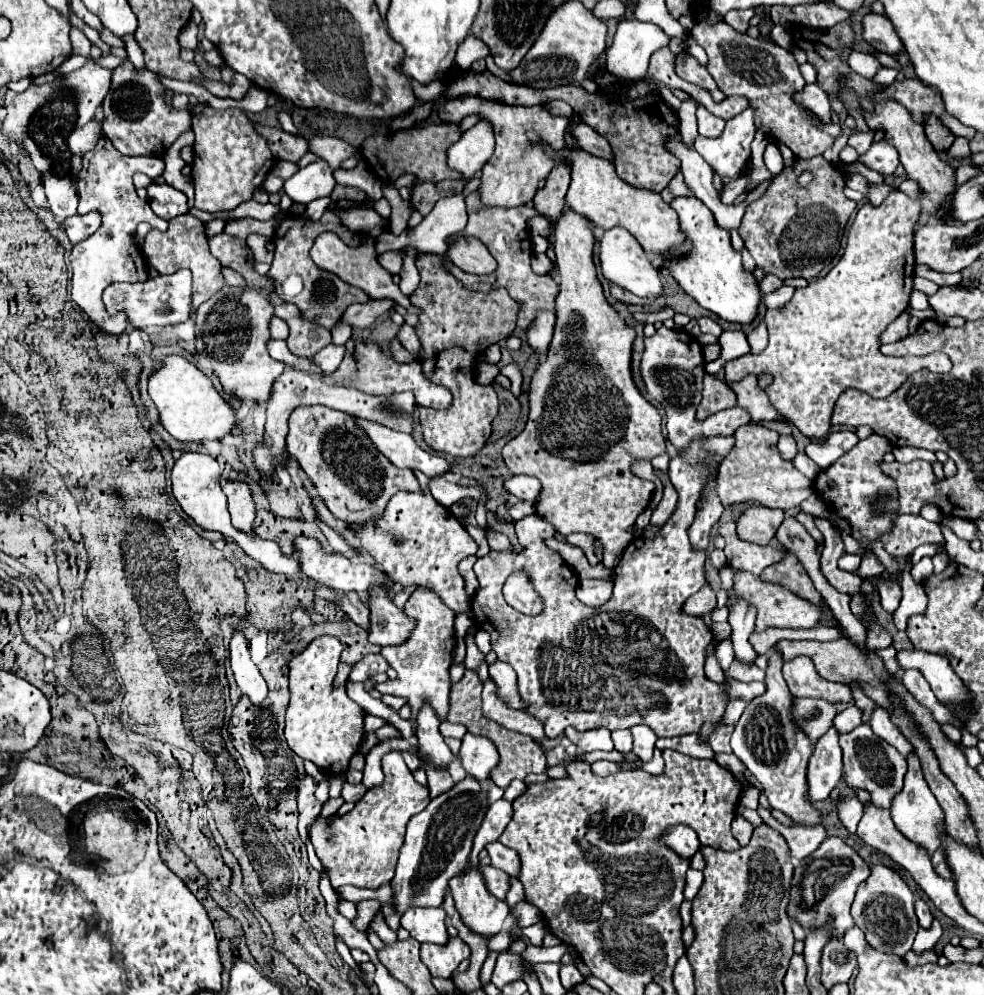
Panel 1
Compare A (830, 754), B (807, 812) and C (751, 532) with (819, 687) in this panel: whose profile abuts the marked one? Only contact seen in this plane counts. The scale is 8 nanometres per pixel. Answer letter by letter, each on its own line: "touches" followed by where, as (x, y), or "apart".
A: apart
B: touches (786, 683)
C: apart

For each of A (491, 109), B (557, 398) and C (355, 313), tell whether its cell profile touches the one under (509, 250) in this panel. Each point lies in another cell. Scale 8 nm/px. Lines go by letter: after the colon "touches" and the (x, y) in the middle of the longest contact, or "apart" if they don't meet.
A: touches (496, 206)
B: touches (557, 292)
C: apart

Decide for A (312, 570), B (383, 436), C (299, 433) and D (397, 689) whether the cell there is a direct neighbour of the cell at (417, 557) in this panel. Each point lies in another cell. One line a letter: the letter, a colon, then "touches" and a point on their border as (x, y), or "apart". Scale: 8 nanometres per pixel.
A: touches (383, 571)
B: touches (422, 472)
C: touches (388, 501)
D: touches (438, 596)

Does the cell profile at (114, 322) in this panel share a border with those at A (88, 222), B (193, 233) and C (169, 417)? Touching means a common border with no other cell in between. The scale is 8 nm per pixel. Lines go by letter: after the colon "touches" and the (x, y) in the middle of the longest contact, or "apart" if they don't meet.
A: touches (96, 229)
B: touches (160, 229)
C: apart

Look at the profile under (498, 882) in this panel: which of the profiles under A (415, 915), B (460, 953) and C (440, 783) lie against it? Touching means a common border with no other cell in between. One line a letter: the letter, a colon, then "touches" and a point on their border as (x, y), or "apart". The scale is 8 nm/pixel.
A: apart
B: apart
C: apart

